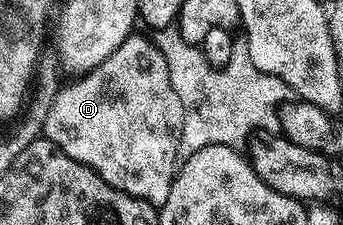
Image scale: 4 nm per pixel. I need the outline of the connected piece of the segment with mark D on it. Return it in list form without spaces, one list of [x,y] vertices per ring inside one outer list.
[[[132,33],[125,41],[121,41],[121,45],[117,45],[117,49],[113,49],[113,53],[109,53],[109,57],[105,57],[105,61],[101,61],[101,65],[97,65],[92,71],[80,74],[76,78],[79,79],[76,83],[71,83],[68,87],[67,84],[60,86],[58,93],[55,94],[53,105],[45,117],[43,135],[53,140],[69,157],[73,157],[87,167],[91,167],[106,183],[113,185],[113,189],[121,189],[133,197],[149,201],[158,209],[163,206],[163,202],[169,197],[169,191],[173,189],[175,176],[181,166],[179,143],[182,141],[182,129],[186,113],[181,98],[177,97],[177,92],[173,89],[166,54],[163,51],[159,52],[157,44],[150,43],[145,36],[139,34]]]

